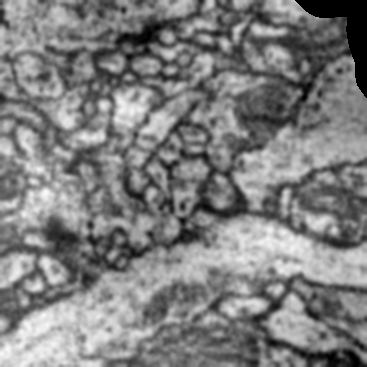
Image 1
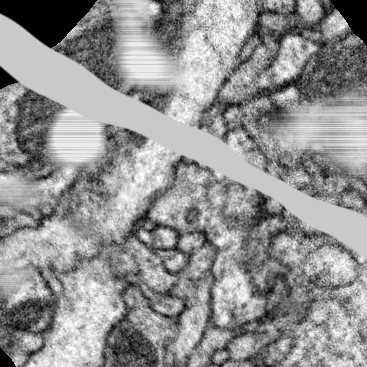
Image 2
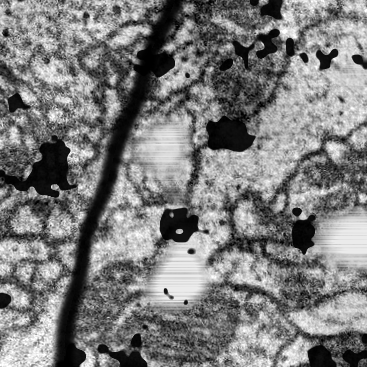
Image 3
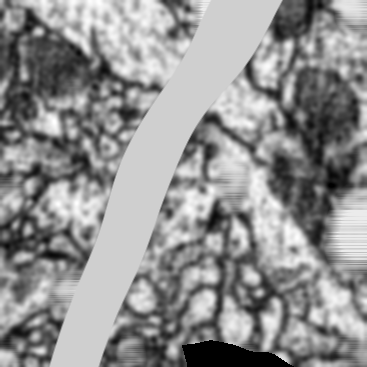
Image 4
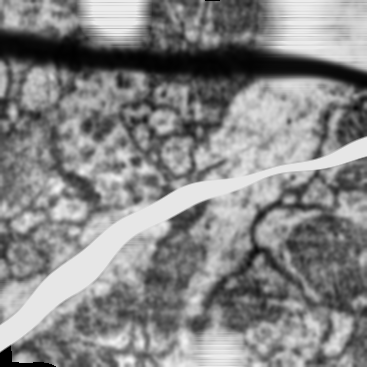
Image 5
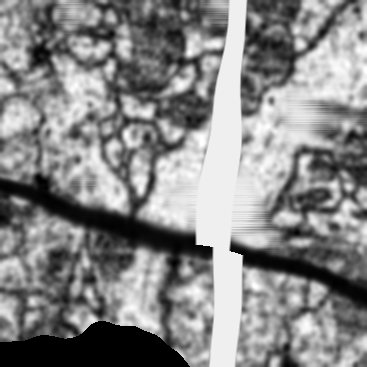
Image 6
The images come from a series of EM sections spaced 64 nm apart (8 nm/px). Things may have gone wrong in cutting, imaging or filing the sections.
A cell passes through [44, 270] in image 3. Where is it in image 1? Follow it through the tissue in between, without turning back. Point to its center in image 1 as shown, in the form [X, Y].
[34, 285]

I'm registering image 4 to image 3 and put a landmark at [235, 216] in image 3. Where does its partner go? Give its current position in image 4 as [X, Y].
[175, 40]

